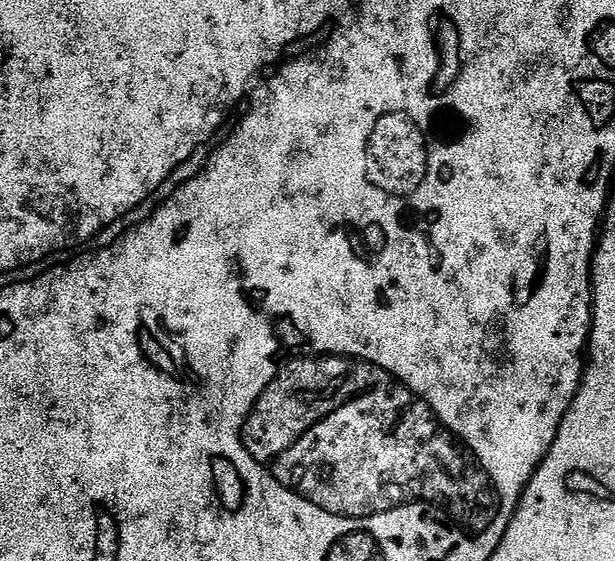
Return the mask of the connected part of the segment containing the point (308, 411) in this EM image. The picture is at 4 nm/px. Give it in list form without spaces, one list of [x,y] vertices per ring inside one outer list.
[[[294,349],[282,357],[278,371],[273,372],[272,379],[261,387],[260,395],[252,399],[240,419],[239,428],[235,430],[240,448],[245,450],[248,459],[254,463],[268,459],[276,453],[284,453],[294,447],[294,441],[302,437],[318,423],[318,419],[330,413],[344,397],[356,391],[356,381],[360,385],[362,377],[374,377],[380,371],[393,371],[393,367],[384,367],[383,363],[369,361],[364,357],[351,355],[351,352],[339,349]]]

